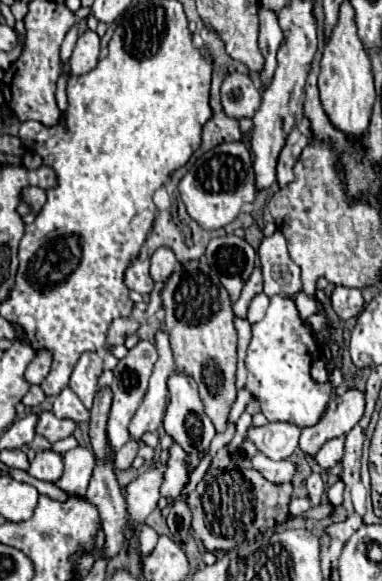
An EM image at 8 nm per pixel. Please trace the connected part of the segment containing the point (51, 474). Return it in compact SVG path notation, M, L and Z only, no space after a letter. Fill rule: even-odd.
M44 450L36 454L36 458L30 462L30 468L26 472L44 482L58 482L64 472L64 464L60 454L56 454L54 450Z

